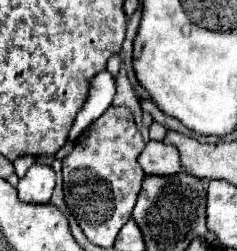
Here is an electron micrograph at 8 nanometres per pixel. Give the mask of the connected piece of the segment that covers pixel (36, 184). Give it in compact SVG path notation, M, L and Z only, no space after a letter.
M33 164L27 174L19 180L17 192L21 202L47 204L55 188L55 172L51 166Z

